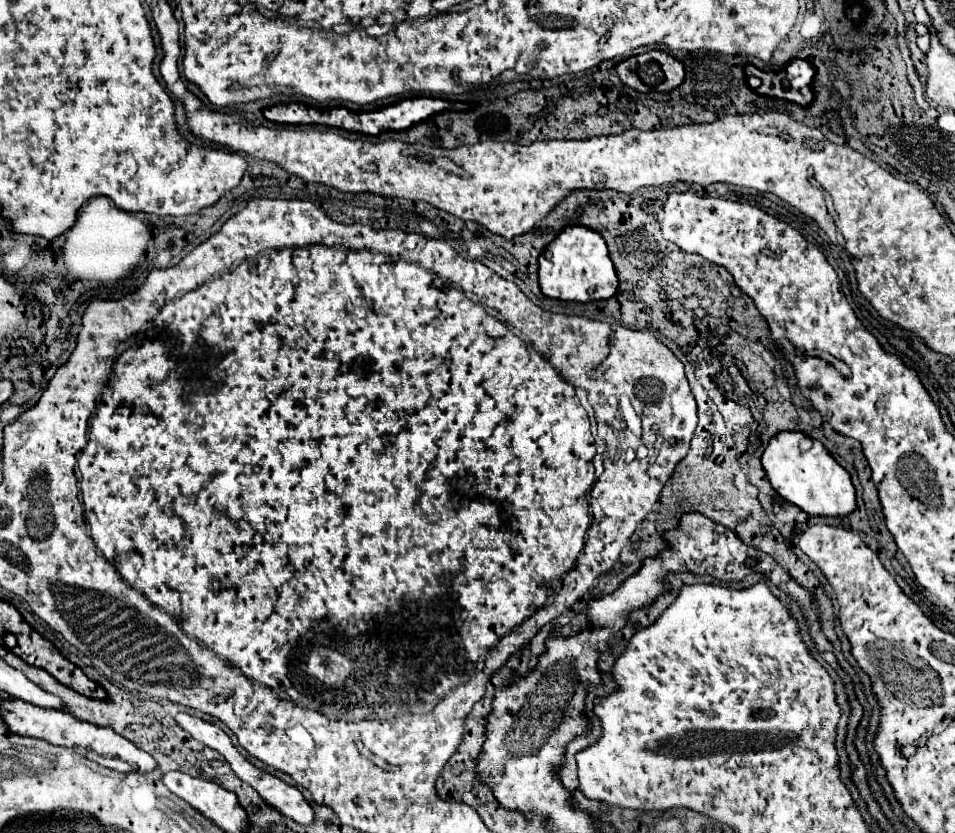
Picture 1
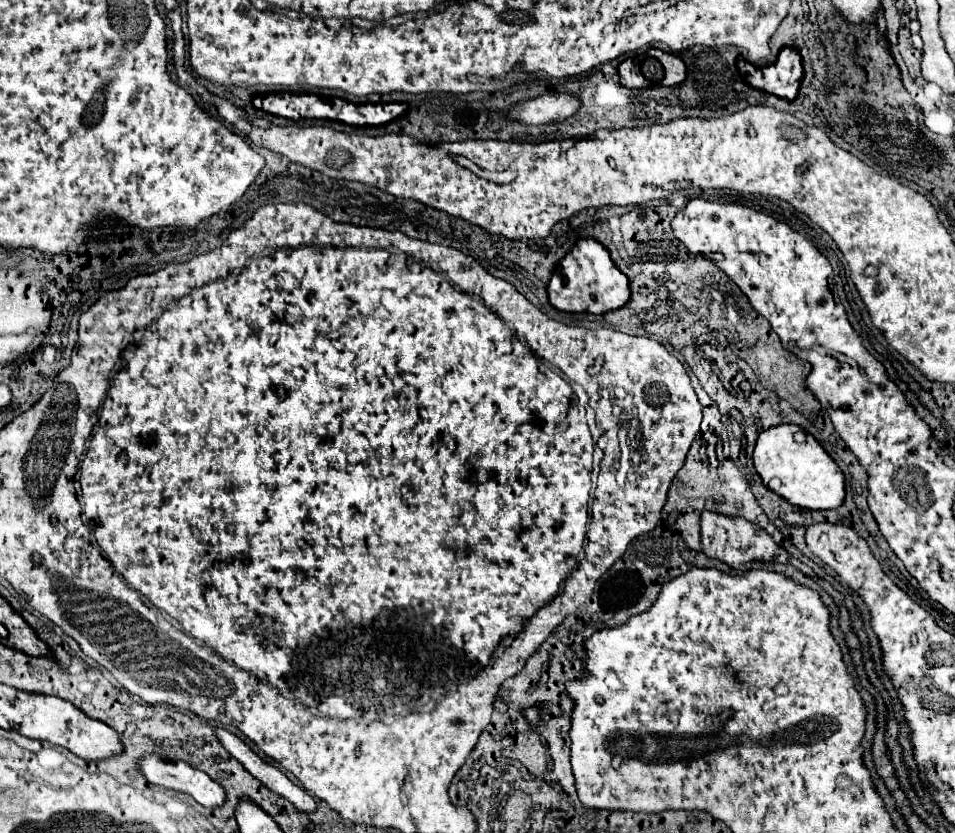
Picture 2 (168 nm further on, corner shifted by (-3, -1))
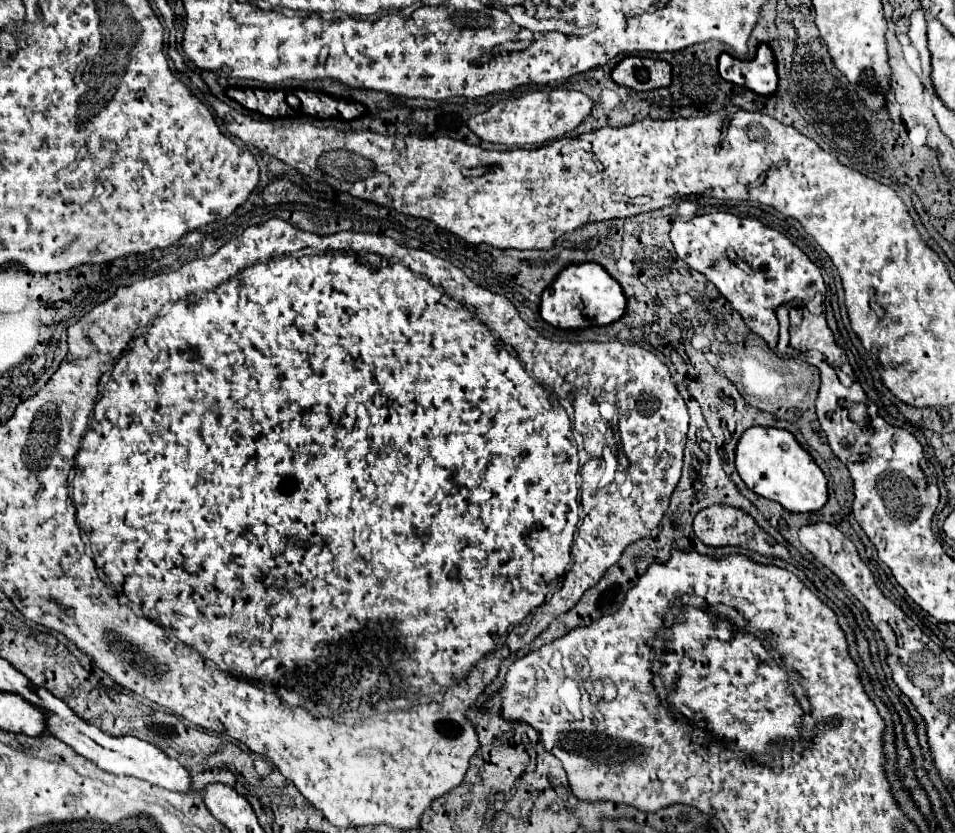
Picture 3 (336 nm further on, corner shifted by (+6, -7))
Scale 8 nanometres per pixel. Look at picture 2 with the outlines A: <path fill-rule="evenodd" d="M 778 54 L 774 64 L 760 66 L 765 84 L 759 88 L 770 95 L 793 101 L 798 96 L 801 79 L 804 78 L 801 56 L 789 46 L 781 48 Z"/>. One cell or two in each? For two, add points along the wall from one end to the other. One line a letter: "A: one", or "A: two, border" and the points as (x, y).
A: one

